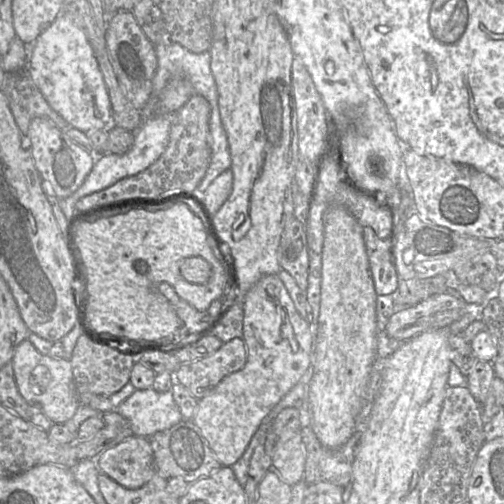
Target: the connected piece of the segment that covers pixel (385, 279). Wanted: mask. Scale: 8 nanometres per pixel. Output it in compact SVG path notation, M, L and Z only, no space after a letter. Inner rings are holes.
M363 227L363 238L376 294L393 294L400 280L393 262L393 237L381 239L371 227Z

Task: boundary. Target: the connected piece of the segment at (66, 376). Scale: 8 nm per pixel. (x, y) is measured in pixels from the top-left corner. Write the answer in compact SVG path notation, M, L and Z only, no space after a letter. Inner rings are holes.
M25 339L17 346L11 363L18 390L28 403L38 406L55 424L64 424L72 419L80 400L69 360L43 355Z

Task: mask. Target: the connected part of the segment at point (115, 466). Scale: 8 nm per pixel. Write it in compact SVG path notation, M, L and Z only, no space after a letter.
M132 435L95 459L103 472L127 489L144 486L155 474L154 456L148 438Z

